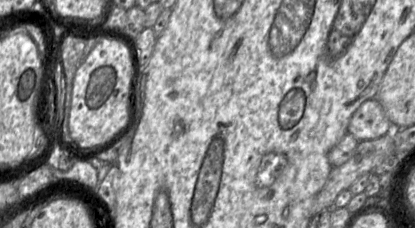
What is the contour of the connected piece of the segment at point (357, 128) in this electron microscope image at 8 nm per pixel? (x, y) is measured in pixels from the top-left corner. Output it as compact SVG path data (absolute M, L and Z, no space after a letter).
M377 98L364 101L351 116L348 133L358 141L373 140L393 132L381 103Z

